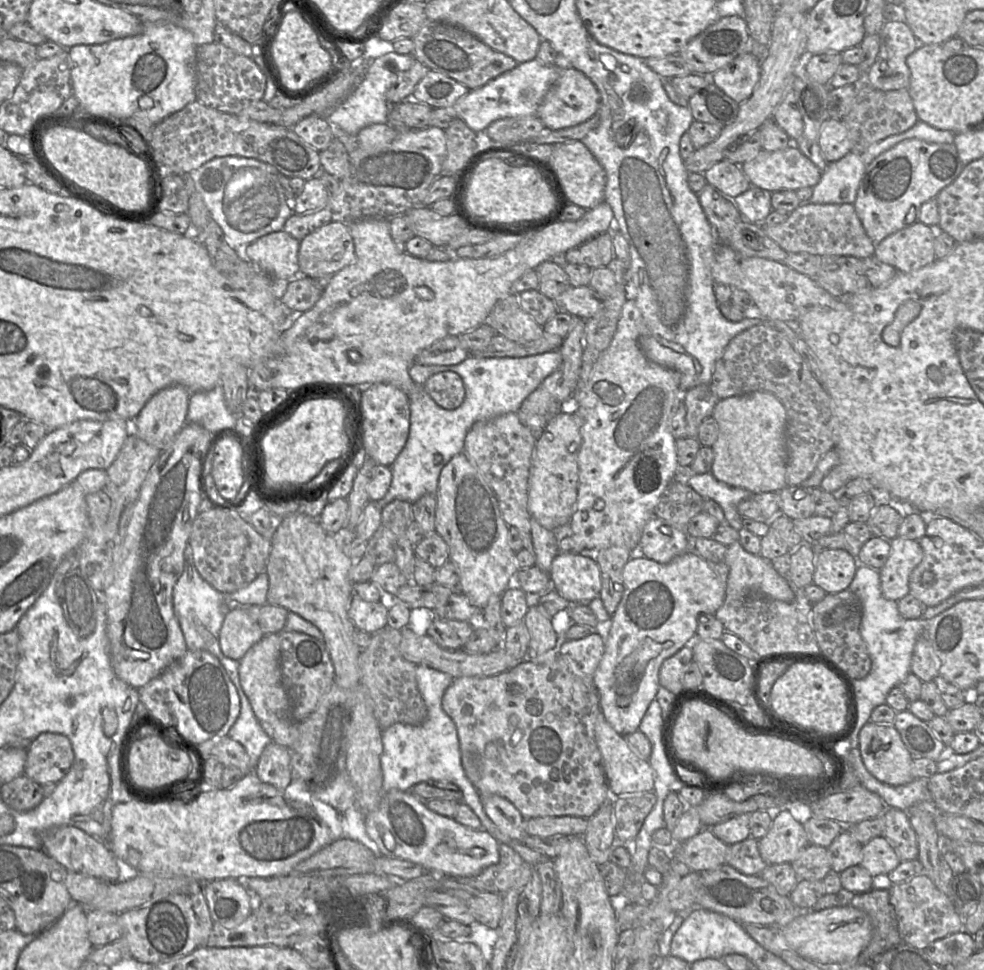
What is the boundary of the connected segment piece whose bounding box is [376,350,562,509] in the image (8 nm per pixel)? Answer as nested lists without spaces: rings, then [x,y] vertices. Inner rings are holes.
[[[558,350],[541,354],[512,358],[488,358],[469,355],[457,365],[421,365],[413,363],[409,368],[411,379],[421,387],[409,397],[410,431],[408,440],[391,466],[392,482],[386,495],[376,505],[382,509],[393,500],[415,503],[426,494],[435,495],[439,476],[451,458],[464,450],[465,437],[470,428],[479,421],[517,412],[524,399],[539,384],[561,365]],[[453,371],[460,375],[465,385],[465,399],[454,410],[446,410],[436,404],[423,385],[438,372]],[[441,454],[442,460],[435,464],[434,455]]]

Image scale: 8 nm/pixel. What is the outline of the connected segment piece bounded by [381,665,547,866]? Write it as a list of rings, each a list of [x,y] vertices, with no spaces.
[[[417,665],[416,682],[418,690],[428,711],[427,720],[420,726],[396,723],[382,731],[383,752],[381,754],[381,770],[383,773],[383,791],[411,791],[420,782],[434,780],[450,782],[463,792],[463,802],[467,804],[479,818],[482,829],[488,831],[499,843],[510,846],[524,862],[537,866],[547,858],[541,852],[533,850],[521,841],[503,834],[486,814],[482,805],[482,796],[465,774],[461,763],[461,752],[457,728],[453,720],[442,708],[442,698],[454,678],[426,665]]]

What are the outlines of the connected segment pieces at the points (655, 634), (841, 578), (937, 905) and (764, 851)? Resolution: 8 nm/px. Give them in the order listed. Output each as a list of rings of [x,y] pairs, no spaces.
[[[693,550],[676,556],[668,563],[658,563],[645,557],[631,557],[622,570],[623,595],[605,627],[604,653],[594,673],[594,686],[599,696],[600,710],[606,721],[622,736],[639,730],[640,722],[659,685],[659,669],[663,661],[696,638],[698,617],[715,614],[726,597],[729,567],[725,560],[712,562]]]
[[[817,549],[813,583],[827,594],[843,591],[851,584],[859,562],[844,549]]]
[[[923,874],[893,883],[889,888],[889,895],[903,943],[923,950],[932,942],[963,930],[964,918],[956,912],[951,899]]]
[[[784,808],[773,819],[767,834],[758,840],[758,849],[767,865],[773,865],[791,863],[809,844],[803,824]]]

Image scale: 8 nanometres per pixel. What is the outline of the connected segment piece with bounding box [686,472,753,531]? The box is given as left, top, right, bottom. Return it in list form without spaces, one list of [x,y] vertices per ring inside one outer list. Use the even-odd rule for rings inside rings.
[[[711,472],[695,474],[686,484],[705,500],[710,499],[718,503],[724,512],[725,521],[731,527],[737,531],[742,528],[742,516],[737,506],[742,500],[751,497],[752,492],[720,482]]]

